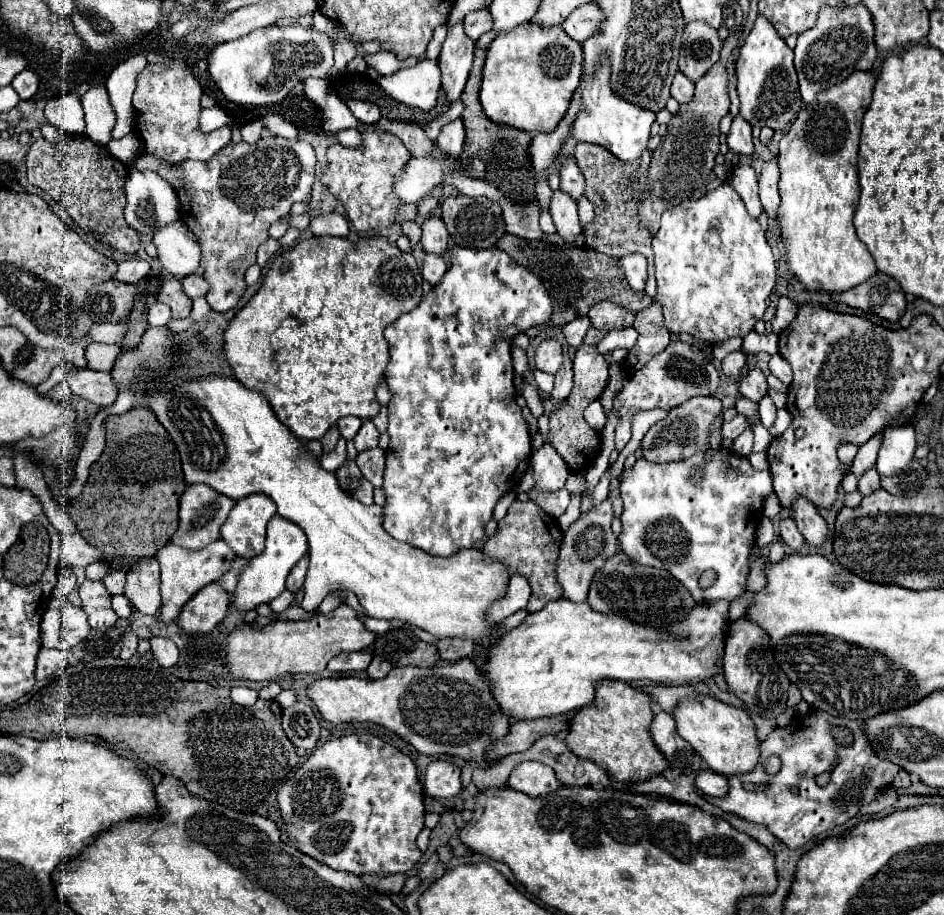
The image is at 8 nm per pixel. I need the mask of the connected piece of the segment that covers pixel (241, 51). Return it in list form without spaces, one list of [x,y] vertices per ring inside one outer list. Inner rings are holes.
[[[269,26],[215,46],[207,64],[227,100],[241,106],[269,106],[281,102],[301,80],[309,76],[325,78],[333,66],[333,46],[327,34],[309,26]]]

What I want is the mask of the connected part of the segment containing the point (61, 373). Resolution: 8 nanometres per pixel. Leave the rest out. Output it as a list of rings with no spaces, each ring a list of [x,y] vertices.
[[[71,363],[62,364],[61,366],[57,366],[57,368],[53,369],[49,378],[43,383],[37,386],[37,391],[40,394],[44,394],[51,390],[54,386],[64,381],[65,376],[74,368],[74,365]]]

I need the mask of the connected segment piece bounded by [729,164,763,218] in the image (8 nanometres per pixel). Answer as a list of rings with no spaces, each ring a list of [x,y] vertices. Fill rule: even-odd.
[[[739,164],[731,176],[729,176],[729,186],[733,190],[737,190],[737,194],[741,196],[741,200],[747,206],[747,212],[753,218],[759,218],[763,214],[763,206],[759,202],[759,194],[757,194],[757,174],[749,164]]]

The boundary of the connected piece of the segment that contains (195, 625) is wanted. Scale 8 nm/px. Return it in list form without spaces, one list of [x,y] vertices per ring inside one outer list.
[[[213,582],[199,590],[177,616],[177,626],[181,632],[197,634],[197,632],[211,632],[223,618],[229,606],[229,594]]]

